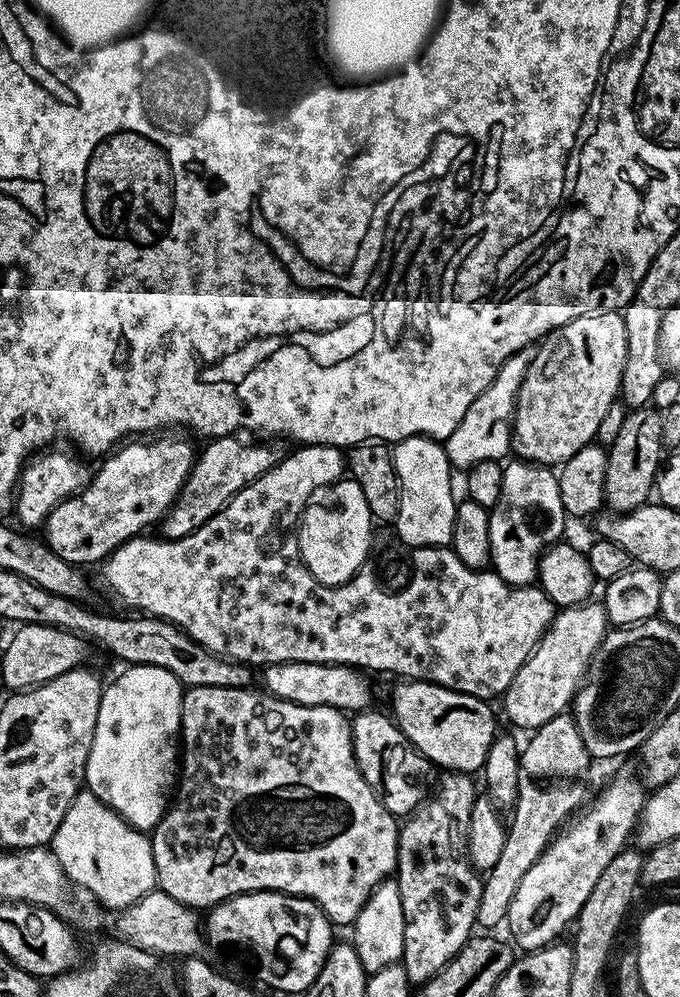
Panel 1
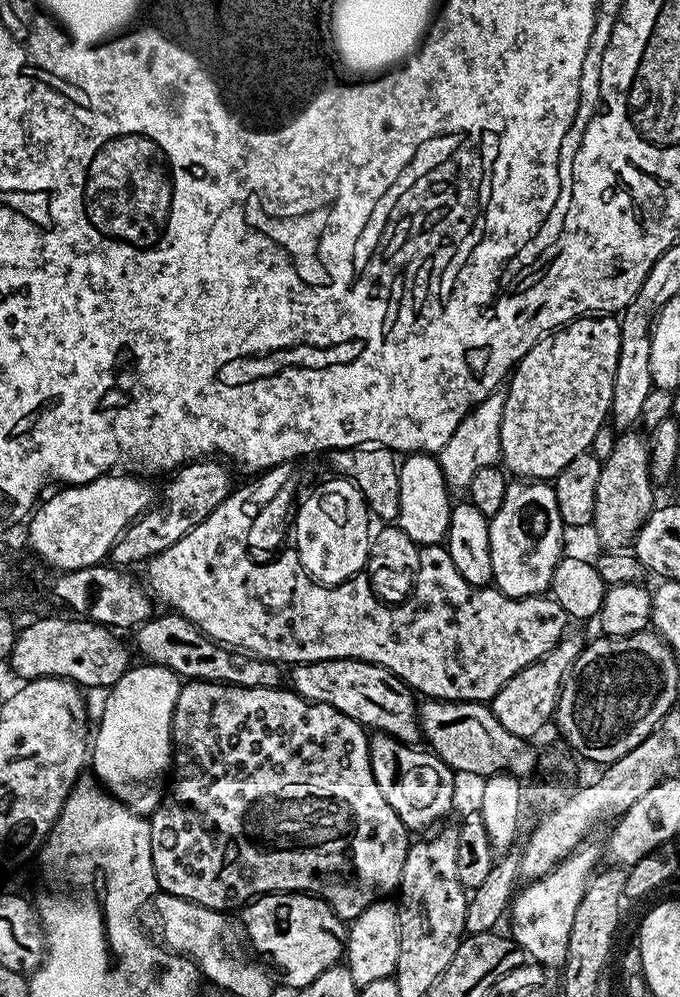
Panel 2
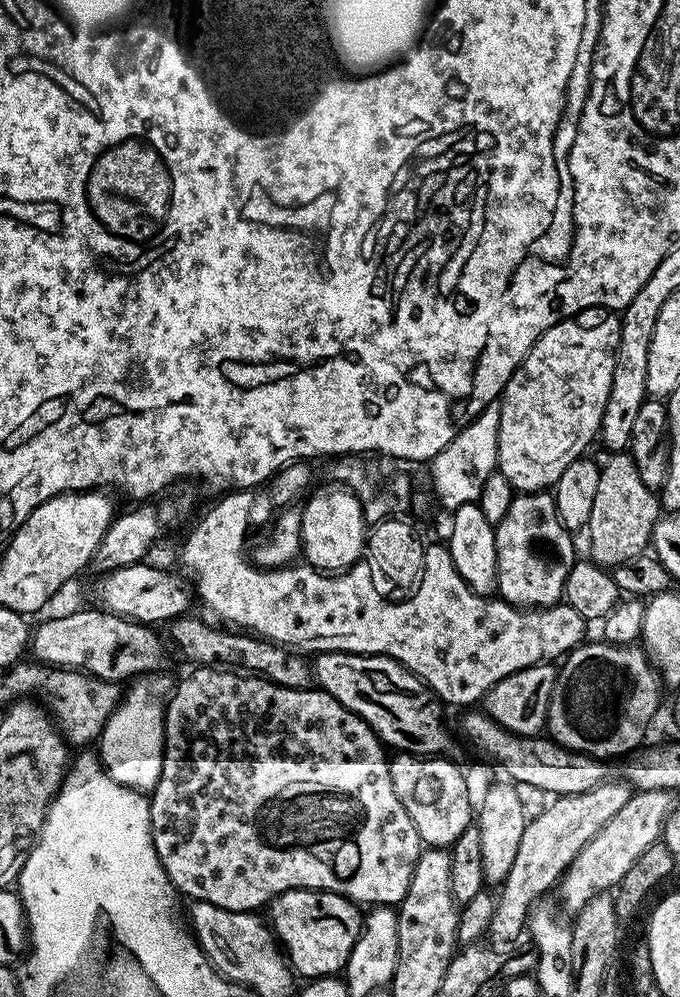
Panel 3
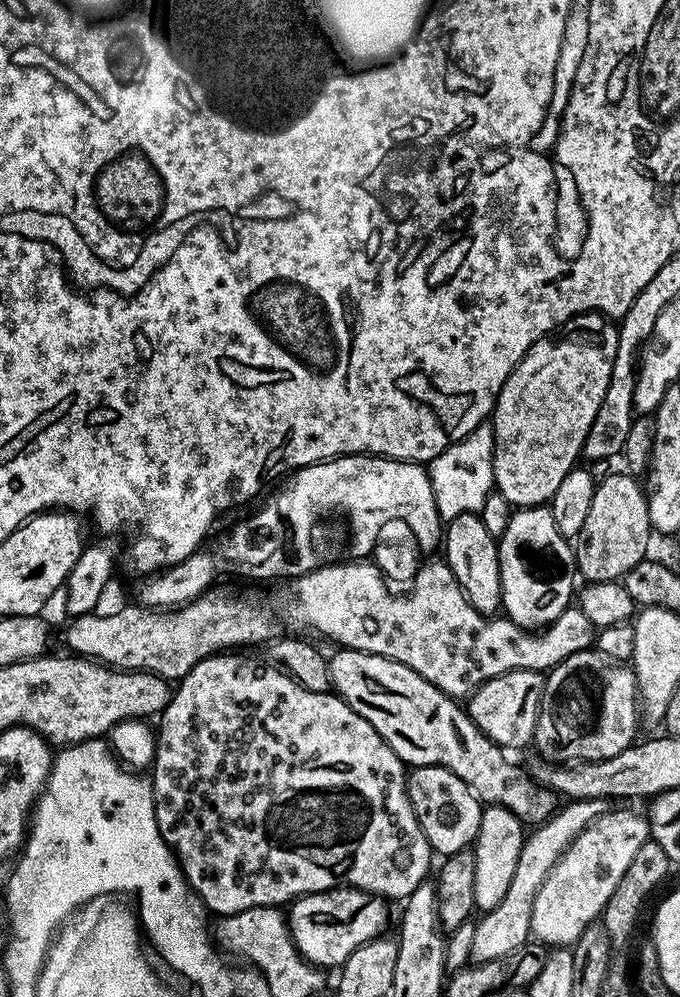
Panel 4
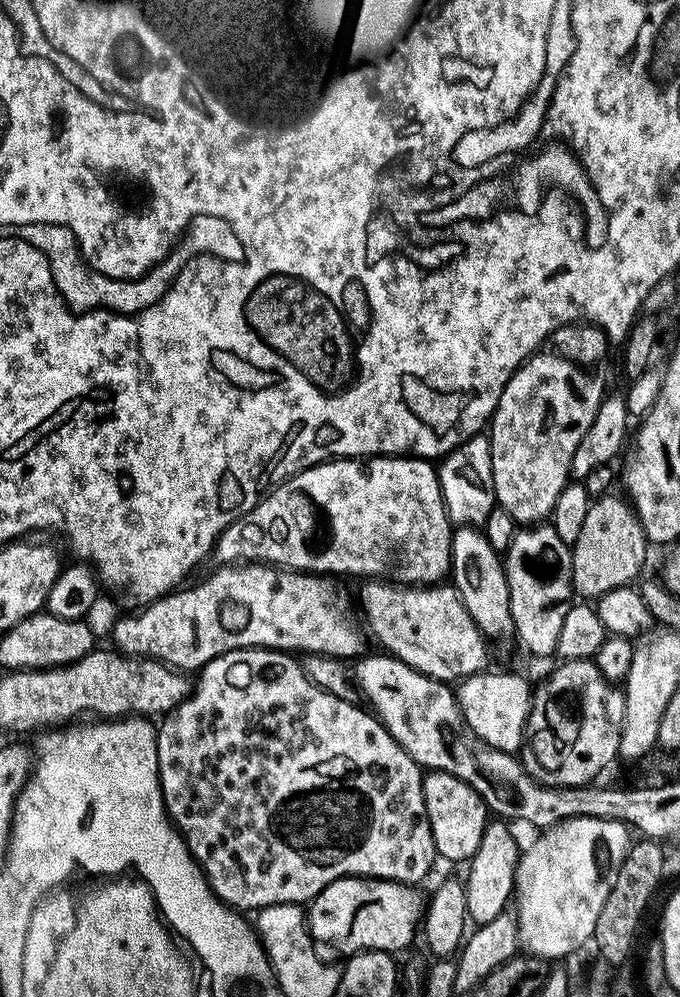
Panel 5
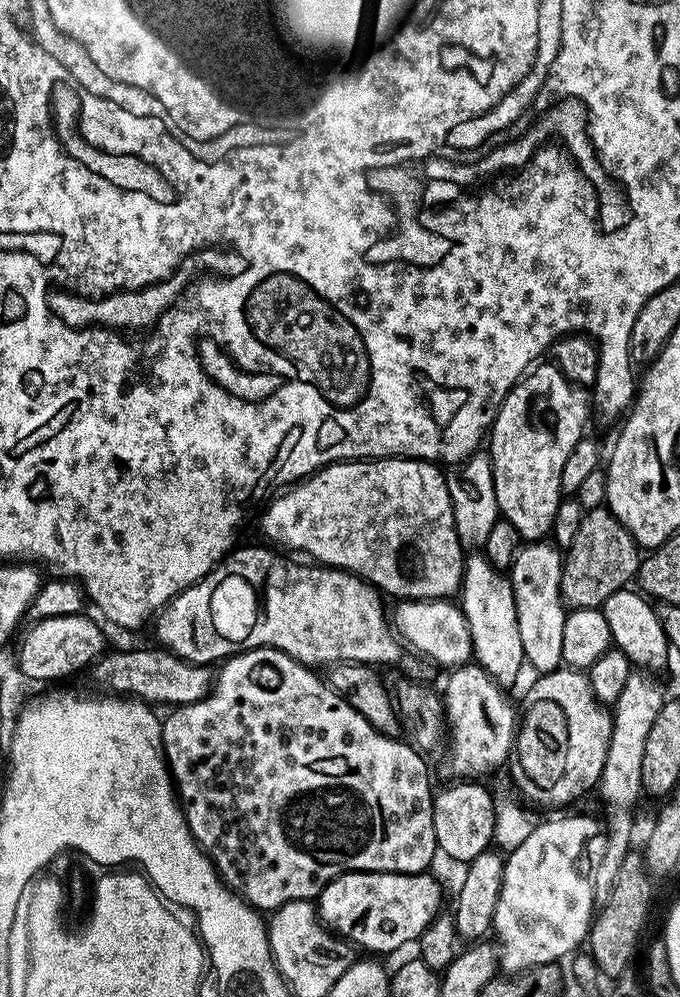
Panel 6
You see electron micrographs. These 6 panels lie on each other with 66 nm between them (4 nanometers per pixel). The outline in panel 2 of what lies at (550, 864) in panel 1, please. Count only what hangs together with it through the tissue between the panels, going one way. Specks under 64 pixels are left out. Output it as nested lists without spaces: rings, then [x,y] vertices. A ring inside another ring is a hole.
[[[585,842],[553,872],[540,880],[525,883],[514,896],[510,909],[510,935],[535,963],[545,969],[563,969],[570,942],[570,926],[574,926],[574,913],[578,911],[578,902],[582,902],[582,894],[587,890],[589,880],[597,871],[596,863],[600,856],[602,860],[601,849],[599,852],[592,842]]]

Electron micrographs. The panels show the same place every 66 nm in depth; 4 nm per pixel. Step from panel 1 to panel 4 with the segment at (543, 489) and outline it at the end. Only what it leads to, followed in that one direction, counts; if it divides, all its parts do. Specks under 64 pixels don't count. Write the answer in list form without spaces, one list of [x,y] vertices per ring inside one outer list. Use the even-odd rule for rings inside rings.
[[[551,507],[515,509],[506,530],[498,537],[498,547],[503,615],[519,628],[529,630],[540,630],[554,622],[573,603],[578,573],[573,545],[554,526]]]

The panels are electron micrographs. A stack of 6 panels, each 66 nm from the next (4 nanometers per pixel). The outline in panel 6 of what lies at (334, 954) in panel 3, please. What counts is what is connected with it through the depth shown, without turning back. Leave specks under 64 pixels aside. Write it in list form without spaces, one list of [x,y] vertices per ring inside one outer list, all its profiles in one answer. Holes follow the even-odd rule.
[[[427,871],[414,874],[401,872],[343,872],[324,887],[318,897],[320,921],[324,927],[337,936],[351,942],[357,949],[365,948],[365,953],[396,952],[403,944],[419,941],[420,936],[430,926],[433,919],[442,912],[440,903],[444,900],[445,889]]]

